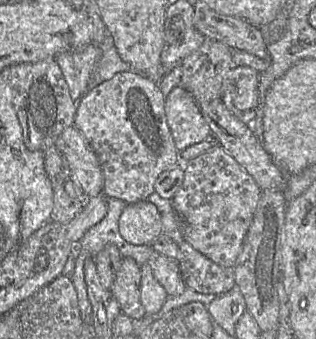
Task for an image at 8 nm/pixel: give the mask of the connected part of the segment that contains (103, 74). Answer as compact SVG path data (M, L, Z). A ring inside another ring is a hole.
M107 36L100 46L102 55L90 77L88 90L111 79L117 73L131 71L130 65L119 56L111 36Z

